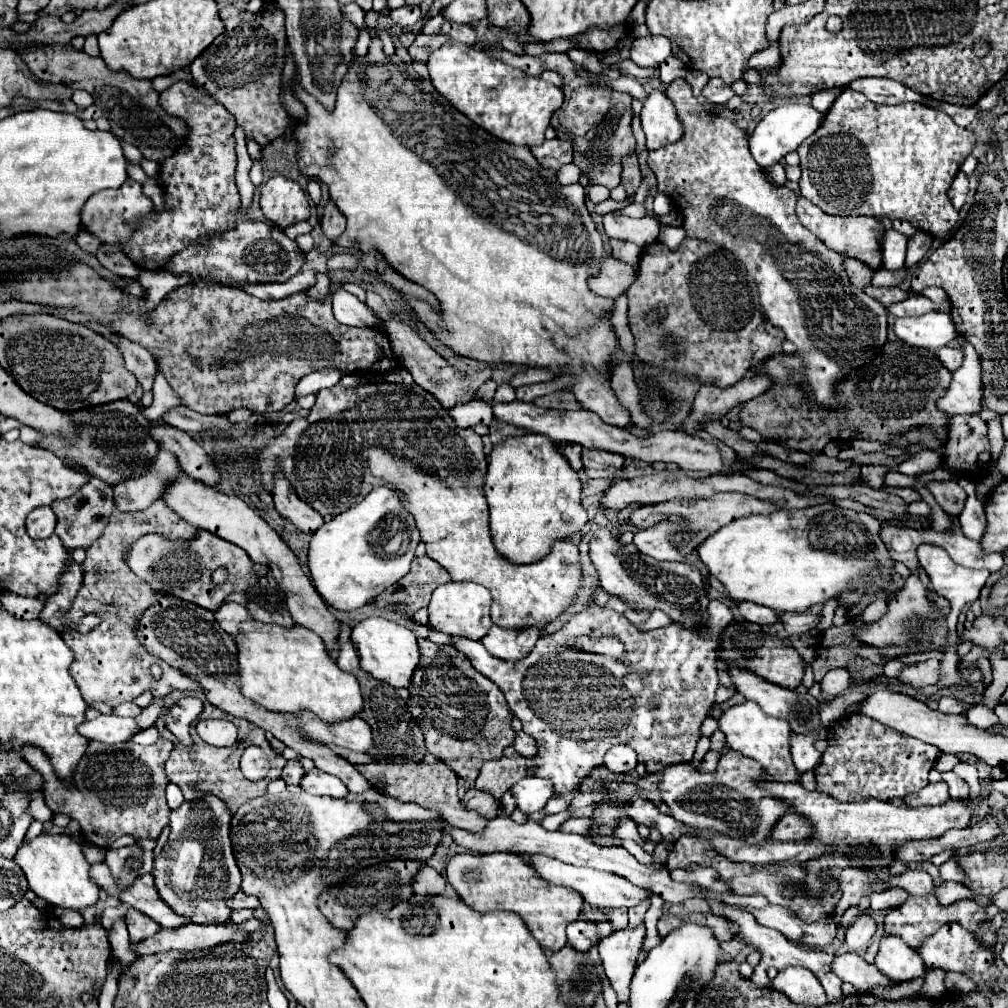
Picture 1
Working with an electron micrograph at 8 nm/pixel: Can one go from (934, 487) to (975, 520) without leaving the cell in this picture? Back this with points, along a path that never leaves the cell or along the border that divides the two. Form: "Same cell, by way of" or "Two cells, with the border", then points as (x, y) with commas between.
Two cells, with the border (958, 480), (958, 483), (965, 489), (965, 492), (968, 496), (967, 501), (965, 502), (965, 507), (963, 508), (963, 511), (958, 515), (958, 517)

